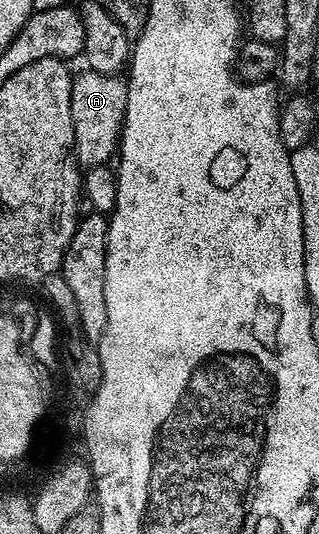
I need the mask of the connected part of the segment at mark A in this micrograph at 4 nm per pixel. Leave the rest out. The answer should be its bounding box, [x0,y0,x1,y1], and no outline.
[71,68,127,168]

